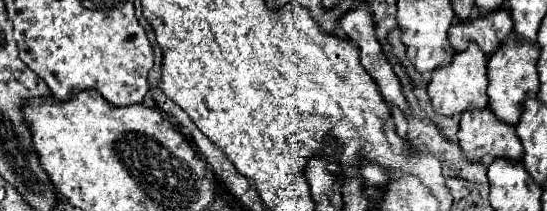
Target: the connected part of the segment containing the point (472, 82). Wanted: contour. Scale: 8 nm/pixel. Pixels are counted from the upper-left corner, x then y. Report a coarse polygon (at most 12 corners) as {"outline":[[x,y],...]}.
{"outline":[[472,41],[434,69],[442,115],[488,105],[488,55]]}

